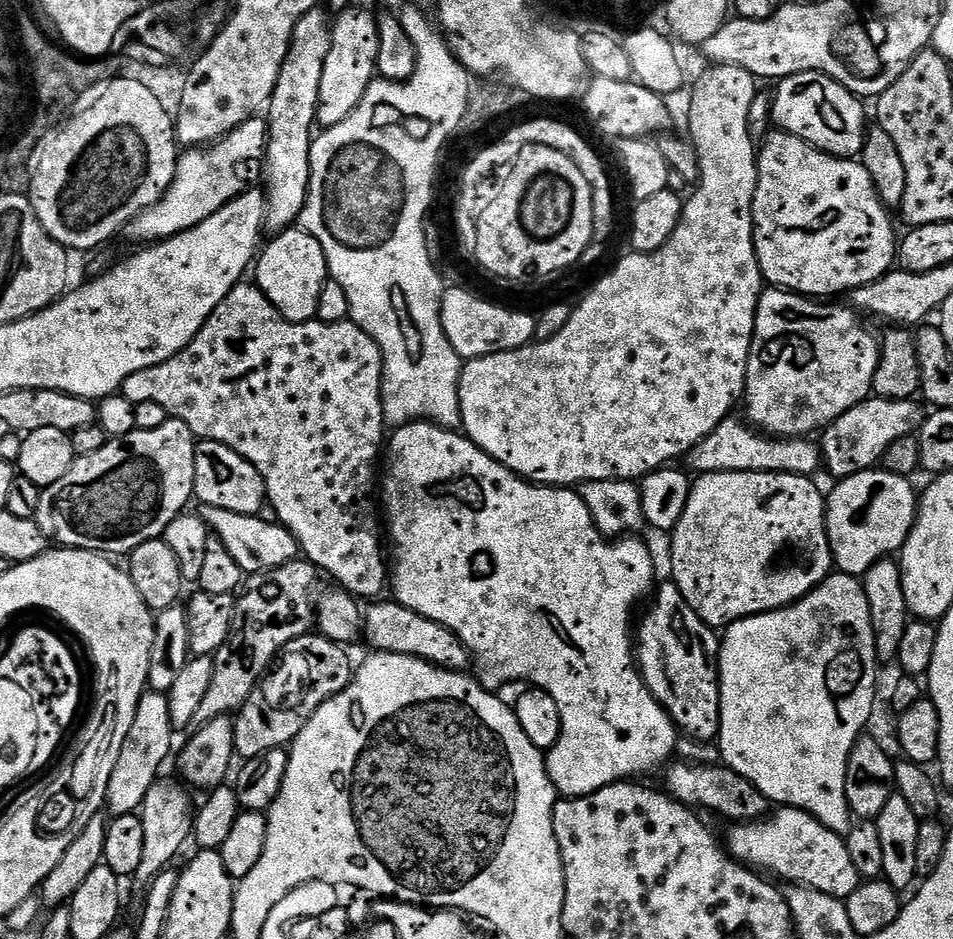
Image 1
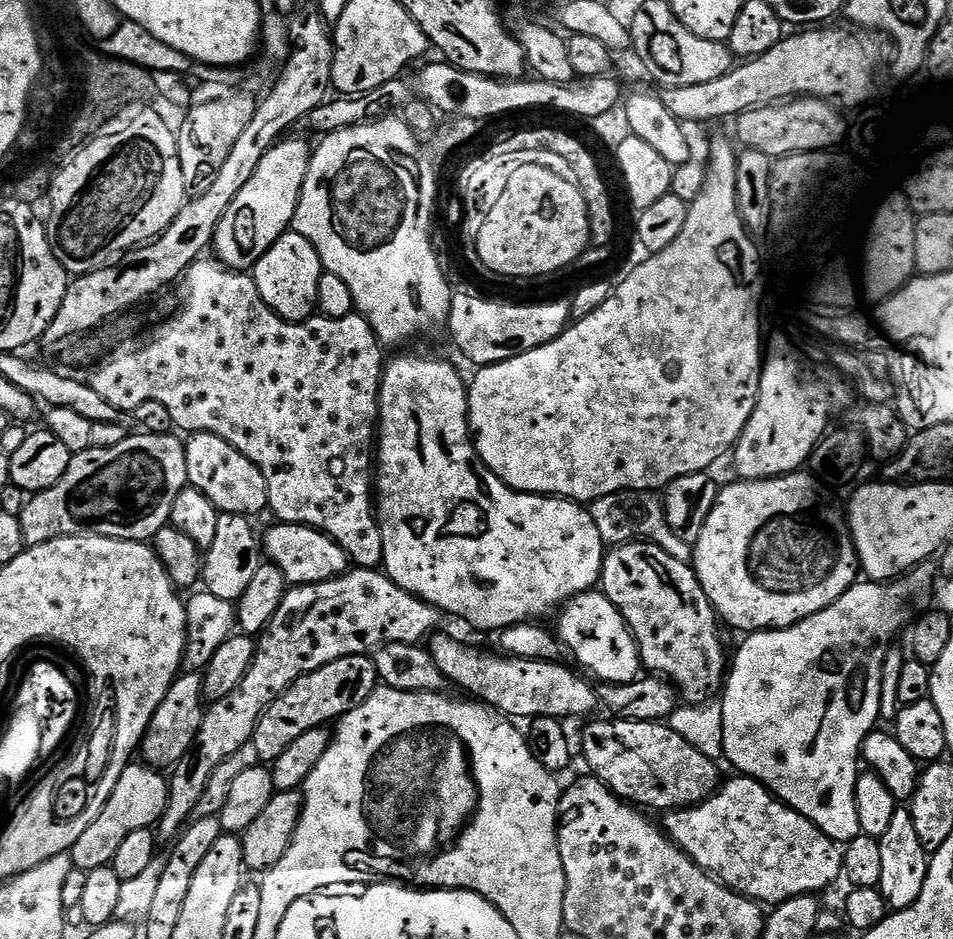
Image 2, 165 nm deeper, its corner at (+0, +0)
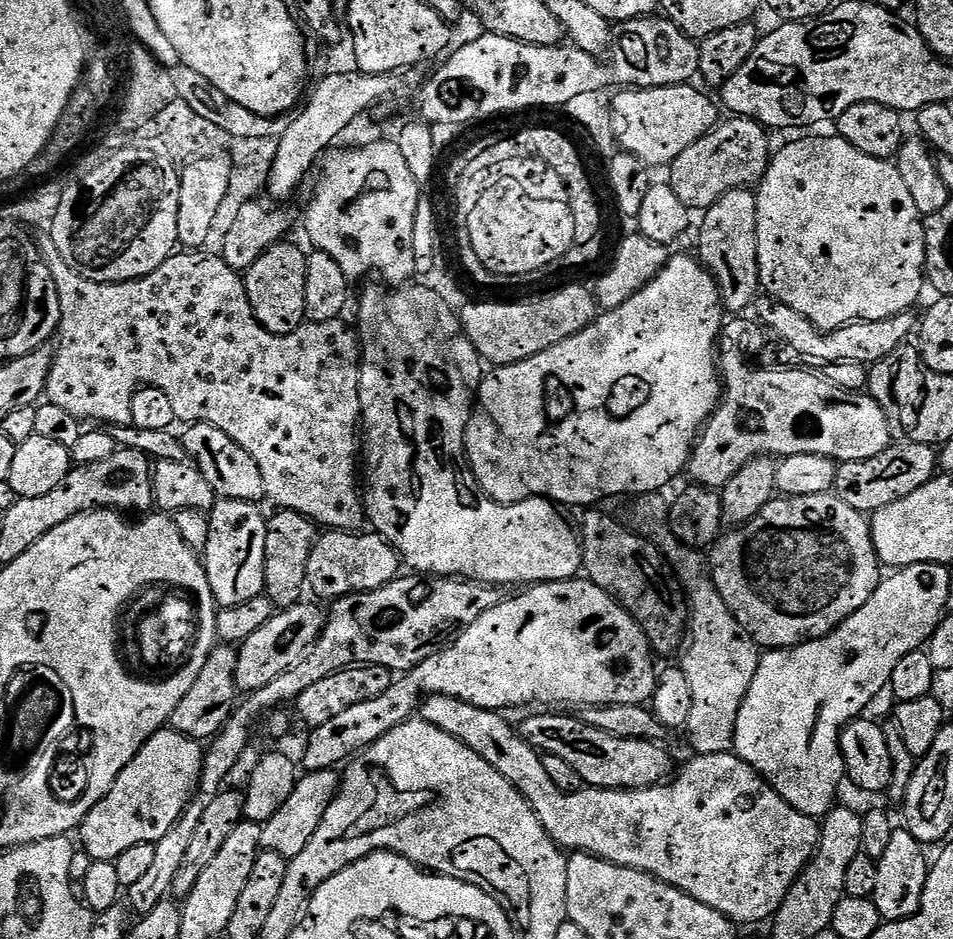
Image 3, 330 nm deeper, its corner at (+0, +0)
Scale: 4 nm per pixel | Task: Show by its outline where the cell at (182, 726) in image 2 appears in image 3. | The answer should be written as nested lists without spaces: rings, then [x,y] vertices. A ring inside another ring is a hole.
[[[220,644],[213,648],[206,658],[206,666],[202,666],[202,674],[198,674],[194,686],[190,686],[186,698],[178,702],[178,710],[174,710],[170,724],[177,732],[186,734],[191,740],[208,742],[222,731],[224,723],[230,719],[238,703],[236,654],[237,649],[230,644]]]

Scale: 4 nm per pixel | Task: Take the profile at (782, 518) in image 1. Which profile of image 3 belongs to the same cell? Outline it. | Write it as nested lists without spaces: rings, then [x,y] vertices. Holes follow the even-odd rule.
[[[832,492],[810,494],[806,498],[794,498],[793,496],[774,498],[750,523],[741,524],[735,530],[729,532],[732,533],[726,538],[724,536],[711,549],[710,567],[712,577],[716,583],[718,594],[722,594],[726,606],[735,614],[737,622],[744,627],[744,631],[756,641],[757,645],[768,650],[793,649],[800,644],[805,644],[808,640],[820,640],[826,634],[830,634],[843,620],[850,618],[850,614],[854,614],[854,610],[866,606],[870,594],[874,594],[874,590],[880,585],[882,579],[882,565],[874,550],[872,525],[869,517],[863,512],[854,510],[854,506],[846,506],[846,502],[842,502],[842,498],[838,498]]]

